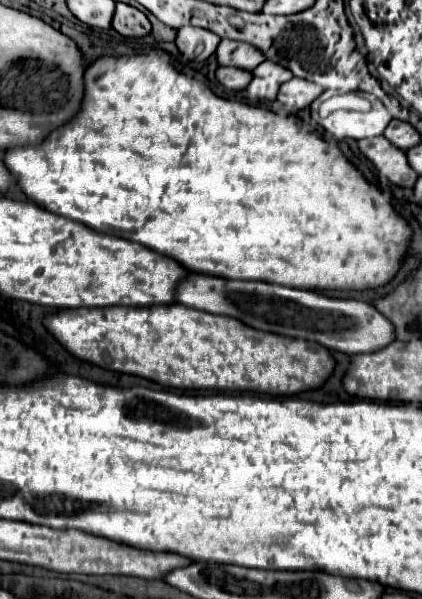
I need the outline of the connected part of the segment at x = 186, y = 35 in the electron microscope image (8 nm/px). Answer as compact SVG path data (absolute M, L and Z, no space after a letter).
M183 26L183 28L179 28L177 40L175 40L179 52L185 58L197 60L197 62L207 60L215 52L215 48L219 46L219 42L221 42L219 36L215 36L209 30L195 28L195 26Z

